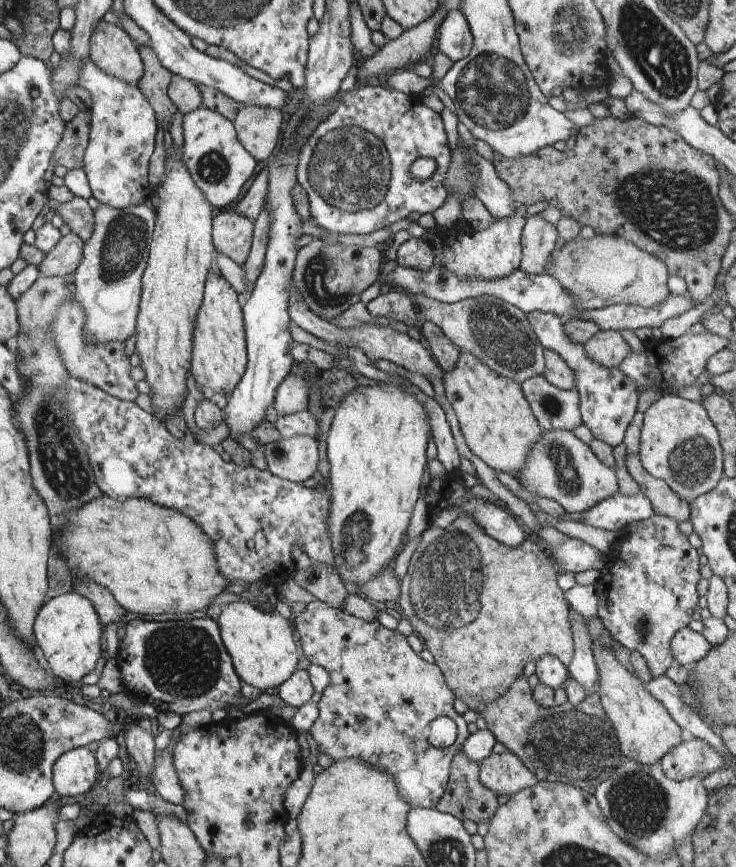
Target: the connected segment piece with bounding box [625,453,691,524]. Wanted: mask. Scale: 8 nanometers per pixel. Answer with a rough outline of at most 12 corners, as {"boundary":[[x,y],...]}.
{"boundary":[[639,453],[625,464],[656,515],[689,520],[689,503],[664,480],[649,475]]}

